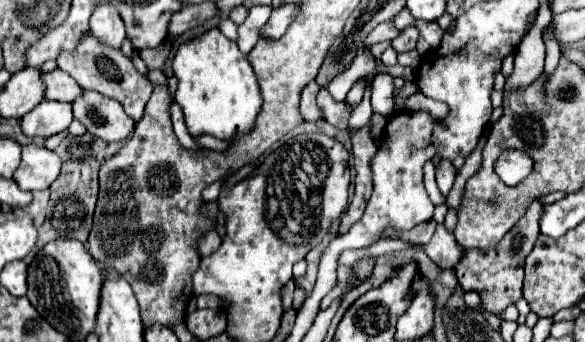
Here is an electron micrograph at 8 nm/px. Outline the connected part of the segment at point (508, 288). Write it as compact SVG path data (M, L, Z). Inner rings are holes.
M534 201L526 215L502 237L502 241L492 249L468 249L462 259L456 263L454 271L458 283L464 291L476 291L480 295L480 305L490 315L500 315L508 305L516 305L522 299L522 277L524 277L524 261L532 251L536 237L540 233L538 221L542 213L542 203Z

